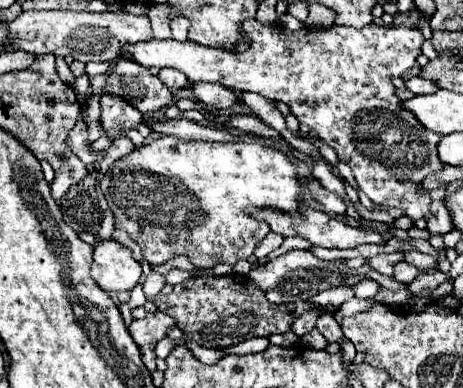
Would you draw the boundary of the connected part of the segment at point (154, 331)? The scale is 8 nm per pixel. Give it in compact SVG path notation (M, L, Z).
M155 312L155 314L147 314L143 320L133 320L133 324L129 326L129 334L135 340L135 344L141 350L141 358L143 364L149 370L155 370L155 344L167 336L167 330L173 328L177 322L167 316L165 312Z

